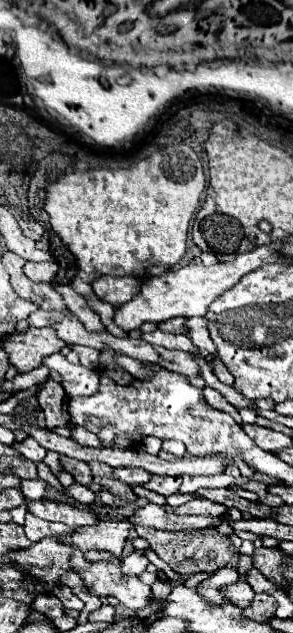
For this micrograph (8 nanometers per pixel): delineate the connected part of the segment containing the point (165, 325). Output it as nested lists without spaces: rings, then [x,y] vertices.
[[[172,318],[172,320],[160,322],[158,328],[160,328],[162,332],[172,332],[172,334],[174,334],[174,332],[182,332],[182,334],[184,334],[184,332],[186,332],[186,330],[184,330],[184,322],[186,322],[186,320],[182,320],[182,318]]]

